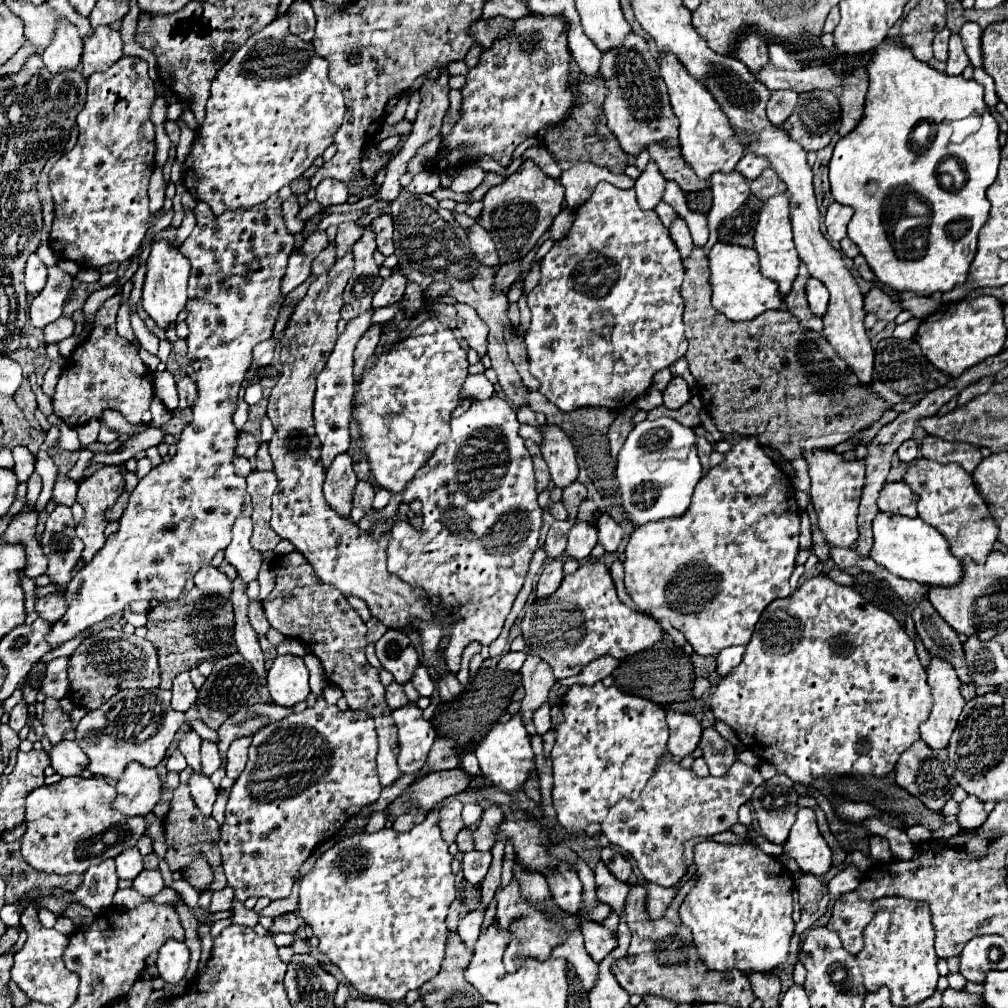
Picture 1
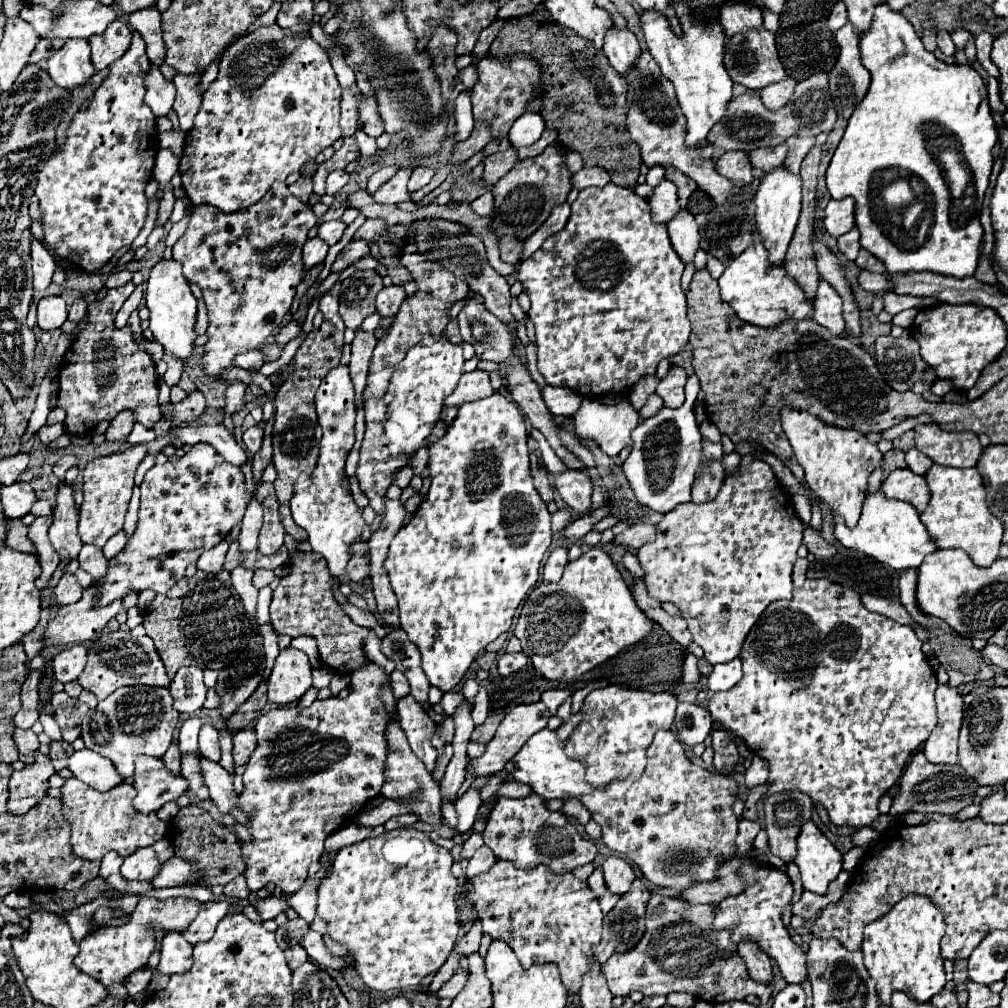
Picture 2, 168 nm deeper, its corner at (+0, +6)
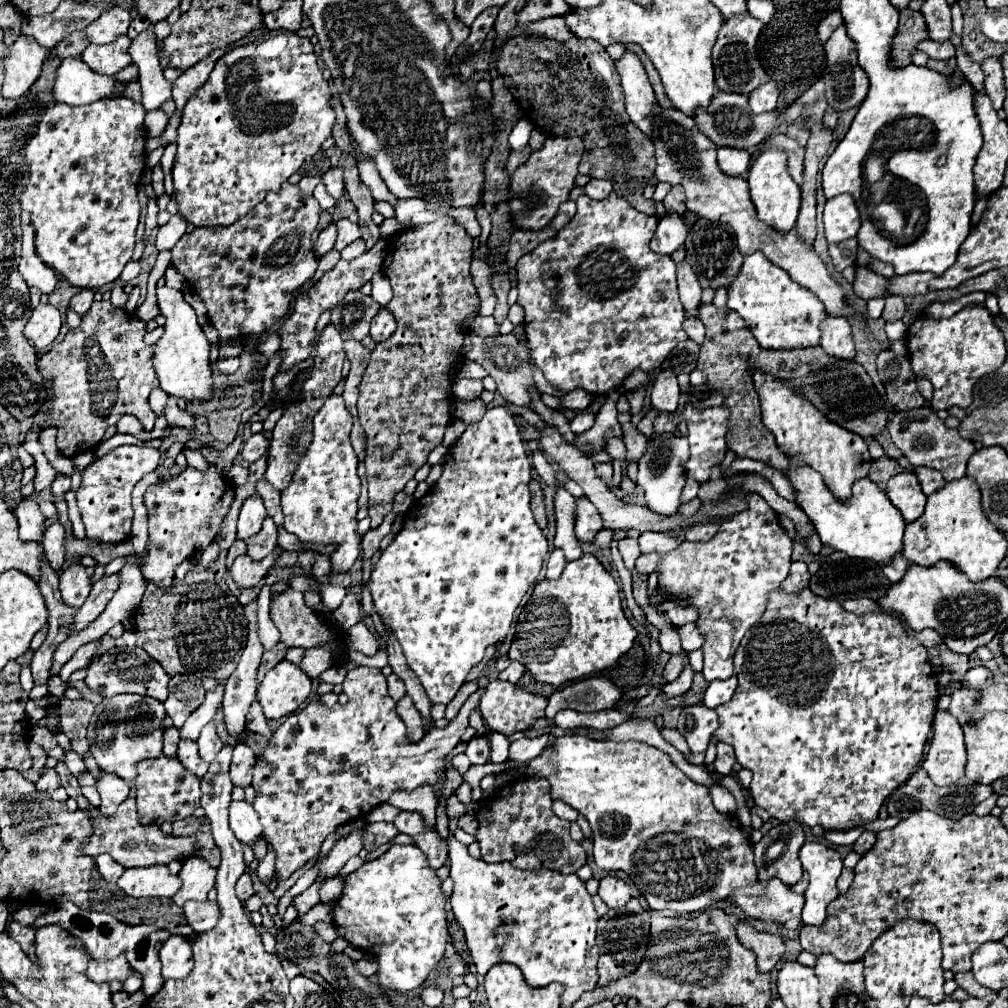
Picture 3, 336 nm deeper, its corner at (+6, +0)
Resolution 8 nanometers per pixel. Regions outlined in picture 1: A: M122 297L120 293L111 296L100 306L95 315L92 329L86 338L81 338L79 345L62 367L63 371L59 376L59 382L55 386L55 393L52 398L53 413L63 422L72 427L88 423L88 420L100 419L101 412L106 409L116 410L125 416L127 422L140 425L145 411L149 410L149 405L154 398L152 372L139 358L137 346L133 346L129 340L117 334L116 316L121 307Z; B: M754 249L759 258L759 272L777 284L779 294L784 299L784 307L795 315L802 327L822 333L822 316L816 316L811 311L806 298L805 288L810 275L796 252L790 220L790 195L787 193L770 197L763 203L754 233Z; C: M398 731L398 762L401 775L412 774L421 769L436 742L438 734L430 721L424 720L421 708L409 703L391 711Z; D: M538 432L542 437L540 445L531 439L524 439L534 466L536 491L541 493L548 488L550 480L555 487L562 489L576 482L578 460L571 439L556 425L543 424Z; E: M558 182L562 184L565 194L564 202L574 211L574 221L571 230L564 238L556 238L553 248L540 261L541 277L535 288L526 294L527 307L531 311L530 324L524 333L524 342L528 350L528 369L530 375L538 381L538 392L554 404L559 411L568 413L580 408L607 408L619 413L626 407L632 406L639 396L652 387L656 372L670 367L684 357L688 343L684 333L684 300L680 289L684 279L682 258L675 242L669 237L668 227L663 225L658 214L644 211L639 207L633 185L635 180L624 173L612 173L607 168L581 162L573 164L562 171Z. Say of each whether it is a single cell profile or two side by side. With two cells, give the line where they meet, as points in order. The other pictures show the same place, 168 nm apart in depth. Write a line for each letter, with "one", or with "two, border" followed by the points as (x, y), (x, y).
A: one
B: two, border (801, 262), (793, 281), (786, 299)
C: one
D: two, border (539, 445), (539, 451), (546, 464), (550, 479)
E: two, border (632, 189), (630, 187), (619, 188), (613, 183), (603, 180), (574, 211)

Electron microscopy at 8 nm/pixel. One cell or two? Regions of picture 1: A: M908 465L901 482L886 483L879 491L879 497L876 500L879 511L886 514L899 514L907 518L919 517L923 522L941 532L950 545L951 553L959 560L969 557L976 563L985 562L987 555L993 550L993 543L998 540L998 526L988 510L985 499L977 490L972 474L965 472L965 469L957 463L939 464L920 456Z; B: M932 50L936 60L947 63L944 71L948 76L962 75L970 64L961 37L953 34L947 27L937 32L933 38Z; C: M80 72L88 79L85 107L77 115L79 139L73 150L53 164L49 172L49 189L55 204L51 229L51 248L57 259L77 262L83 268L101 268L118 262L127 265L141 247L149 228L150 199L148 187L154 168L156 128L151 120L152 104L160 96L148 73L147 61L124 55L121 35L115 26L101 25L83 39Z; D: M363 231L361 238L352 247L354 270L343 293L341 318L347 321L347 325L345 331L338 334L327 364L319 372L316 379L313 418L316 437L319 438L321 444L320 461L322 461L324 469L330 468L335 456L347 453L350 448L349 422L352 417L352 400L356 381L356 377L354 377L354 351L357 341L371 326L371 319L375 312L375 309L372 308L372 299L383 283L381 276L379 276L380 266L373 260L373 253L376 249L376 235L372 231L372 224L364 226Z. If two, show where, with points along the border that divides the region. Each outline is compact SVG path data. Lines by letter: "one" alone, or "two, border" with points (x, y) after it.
A: two, border (901, 481), (917, 497), (916, 510), (918, 516)
B: two, border (953, 34), (947, 42), (946, 61)
C: two, border (123, 56), (119, 57), (108, 67), (94, 71), (87, 78)
D: two, border (371, 308), (359, 314), (347, 321)

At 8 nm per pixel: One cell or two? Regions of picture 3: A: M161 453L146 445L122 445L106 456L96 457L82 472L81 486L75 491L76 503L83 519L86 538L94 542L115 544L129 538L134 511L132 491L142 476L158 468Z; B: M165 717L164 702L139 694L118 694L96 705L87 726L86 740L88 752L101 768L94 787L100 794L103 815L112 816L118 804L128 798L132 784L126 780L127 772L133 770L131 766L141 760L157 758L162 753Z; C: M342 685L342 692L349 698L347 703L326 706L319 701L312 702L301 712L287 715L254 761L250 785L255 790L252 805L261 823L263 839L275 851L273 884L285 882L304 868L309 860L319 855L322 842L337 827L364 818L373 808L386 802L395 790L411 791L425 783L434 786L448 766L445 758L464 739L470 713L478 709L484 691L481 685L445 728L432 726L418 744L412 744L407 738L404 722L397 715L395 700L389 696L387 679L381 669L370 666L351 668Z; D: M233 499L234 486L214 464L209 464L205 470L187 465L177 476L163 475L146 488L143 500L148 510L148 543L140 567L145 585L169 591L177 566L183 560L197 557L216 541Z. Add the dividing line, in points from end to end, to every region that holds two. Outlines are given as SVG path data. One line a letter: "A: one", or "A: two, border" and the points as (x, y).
A: one
B: two, border (101, 771), (111, 771), (125, 780)
C: one
D: one

